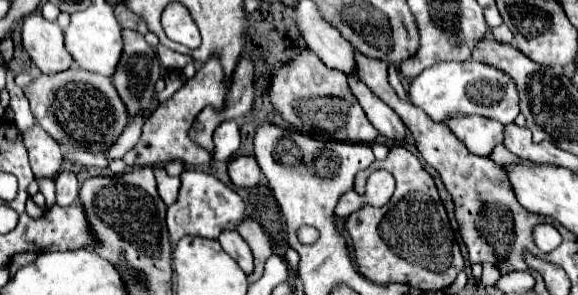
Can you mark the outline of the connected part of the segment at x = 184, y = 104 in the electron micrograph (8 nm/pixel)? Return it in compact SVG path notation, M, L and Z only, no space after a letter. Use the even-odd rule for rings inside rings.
M211 55L209 63L207 65L201 65L197 75L185 83L185 87L181 87L171 99L159 103L155 107L155 111L151 111L151 115L145 119L145 125L143 125L143 135L139 139L139 143L133 147L133 151L129 151L123 159L129 167L133 165L141 165L141 167L151 167L151 165L157 165L157 163L169 163L169 161L175 161L175 159L181 159L185 163L193 163L193 165L203 165L203 163L211 163L211 155L201 149L199 145L195 145L189 137L187 137L187 131L189 127L193 125L197 113L211 105L215 107L217 111L223 107L223 101L225 101L225 83L223 83L223 67L217 59L217 55Z

